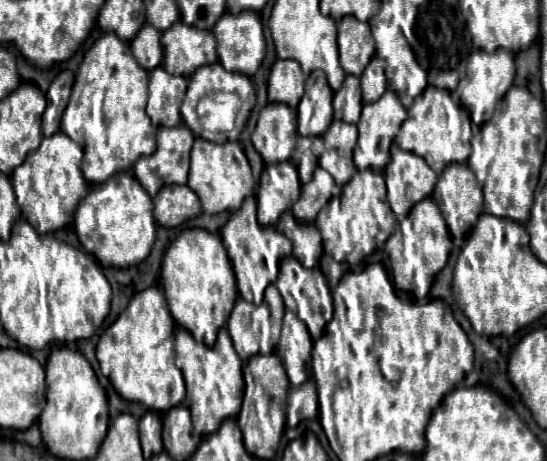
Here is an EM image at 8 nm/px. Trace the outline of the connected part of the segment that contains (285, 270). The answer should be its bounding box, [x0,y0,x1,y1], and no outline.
[275,256,334,340]

